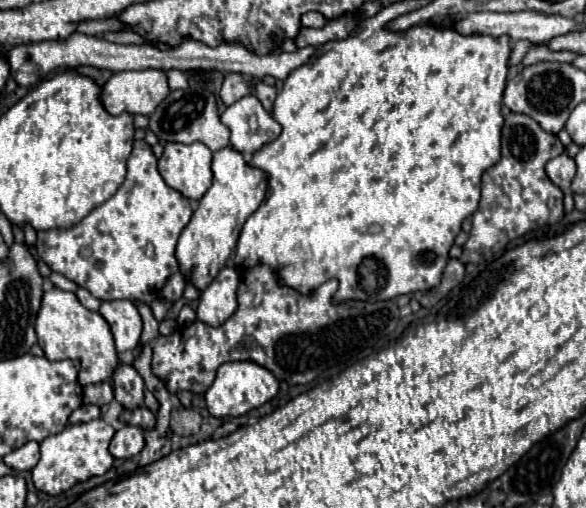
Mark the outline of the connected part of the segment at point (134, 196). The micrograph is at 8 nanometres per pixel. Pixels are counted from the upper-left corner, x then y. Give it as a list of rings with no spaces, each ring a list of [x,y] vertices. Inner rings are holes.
[[[135,140],[121,188],[75,226],[39,230],[35,250],[39,258],[43,252],[43,260],[53,272],[87,288],[95,298],[143,302],[151,308],[155,320],[161,322],[173,306],[161,296],[161,288],[179,270],[175,246],[191,216],[191,200],[165,184],[153,148],[145,140]],[[147,244],[155,248],[155,256],[147,256]]]

